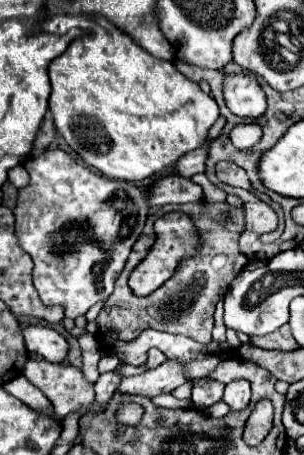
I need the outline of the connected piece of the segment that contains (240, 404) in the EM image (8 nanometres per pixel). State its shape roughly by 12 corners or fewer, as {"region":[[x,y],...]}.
{"region":[[233,380],[225,386],[223,402],[243,410],[251,400],[251,384]]}

